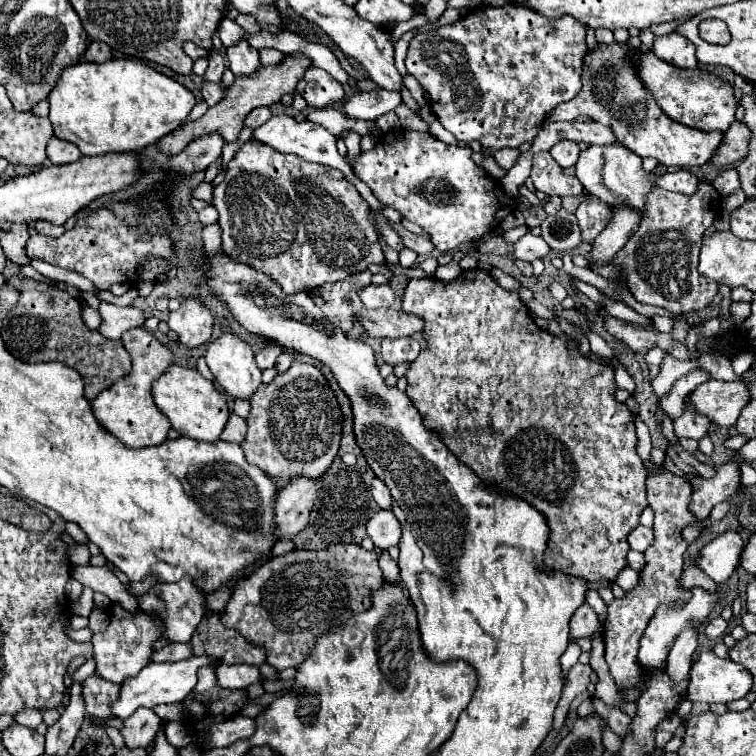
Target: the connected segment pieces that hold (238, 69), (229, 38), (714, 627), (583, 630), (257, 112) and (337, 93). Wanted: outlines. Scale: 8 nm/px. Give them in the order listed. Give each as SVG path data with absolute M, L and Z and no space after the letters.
M240 41L238 45L226 49L226 55L230 61L230 69L236 77L252 77L262 67L258 51L246 41Z
M226 17L222 21L222 25L218 27L218 33L220 33L220 39L222 39L224 47L230 47L230 45L234 45L234 43L238 43L242 39L244 29L236 21L232 21L232 19Z
M721 616L711 620L705 629L706 636L710 640L717 639L722 636L727 627L727 621Z
M582 605L570 619L570 637L592 637L600 627L600 619L590 605Z
M258 107L258 109L254 109L254 111L250 111L250 113L248 113L248 117L246 117L244 125L246 125L246 127L256 129L256 127L264 125L270 117L272 117L272 113L270 113L270 109L268 109L268 107Z
M308 67L306 75L298 81L296 91L310 107L336 107L344 99L344 87L324 69Z

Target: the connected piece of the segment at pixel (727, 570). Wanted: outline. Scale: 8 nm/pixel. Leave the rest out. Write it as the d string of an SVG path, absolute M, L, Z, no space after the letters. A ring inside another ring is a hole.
M736 531L718 535L714 541L702 547L694 565L700 567L716 583L726 583L732 575L742 553L742 539Z

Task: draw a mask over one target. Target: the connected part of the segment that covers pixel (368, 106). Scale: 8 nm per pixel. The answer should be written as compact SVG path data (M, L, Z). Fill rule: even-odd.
M376 89L376 91L362 91L356 95L350 95L344 103L346 117L352 119L376 119L384 113L394 111L398 105L402 105L402 95L396 91Z

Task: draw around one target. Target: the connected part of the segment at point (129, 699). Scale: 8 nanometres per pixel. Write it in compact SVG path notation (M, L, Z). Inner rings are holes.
M192 655L192 657L188 657L184 661L176 661L176 663L150 663L150 665L146 665L138 675L124 679L120 697L110 703L112 717L126 719L140 707L152 709L152 707L162 705L162 703L178 703L178 701L182 701L194 689L198 669L202 665L208 665L208 663L216 663L216 659L212 659L208 655L202 655L202 657Z

